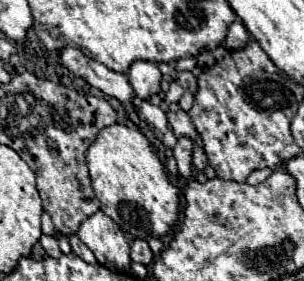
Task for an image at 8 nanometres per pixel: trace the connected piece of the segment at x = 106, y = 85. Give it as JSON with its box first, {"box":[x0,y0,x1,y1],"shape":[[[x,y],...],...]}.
{"box":[58,46,134,104],"shape":[[[70,46],[58,50],[58,58],[62,66],[66,66],[74,76],[86,80],[90,86],[102,90],[108,96],[118,98],[120,102],[126,102],[126,104],[132,102],[134,90],[124,74],[108,70],[100,62],[86,58],[86,54],[82,54],[78,48],[70,48]]]}

